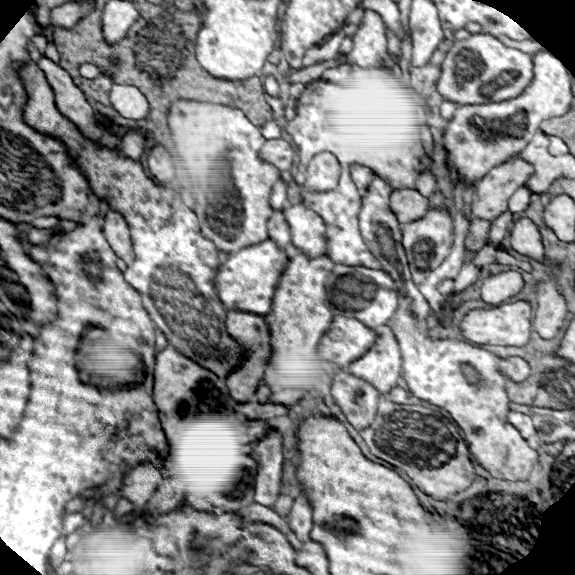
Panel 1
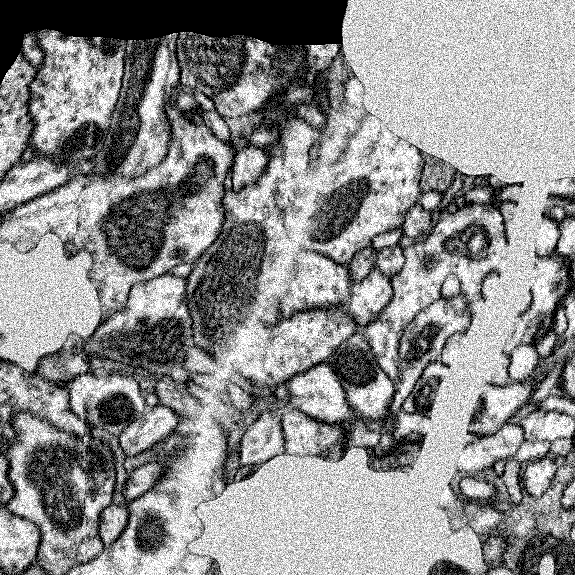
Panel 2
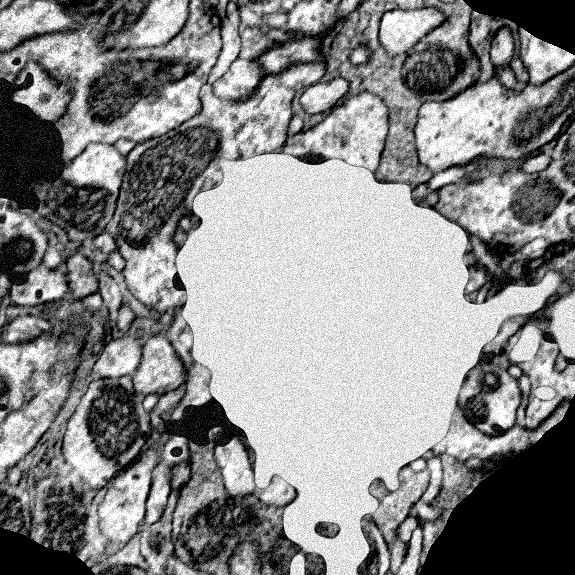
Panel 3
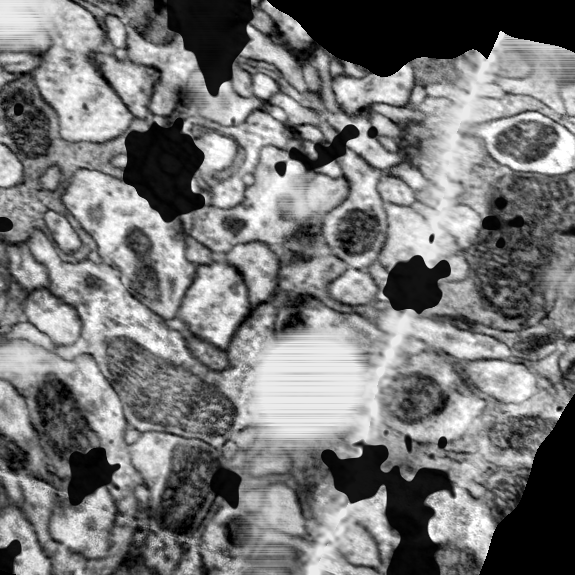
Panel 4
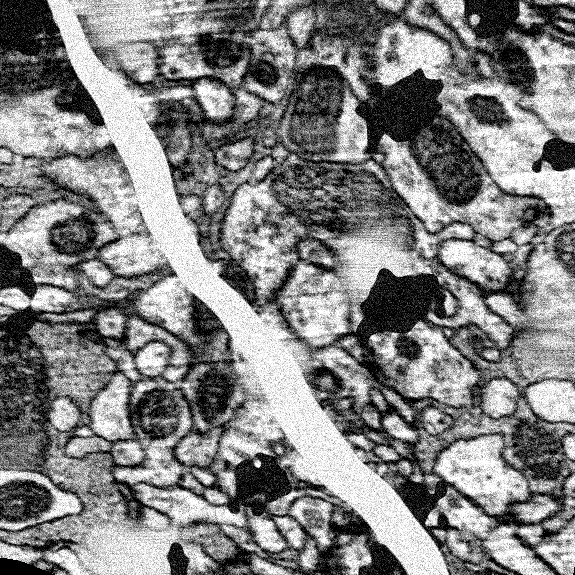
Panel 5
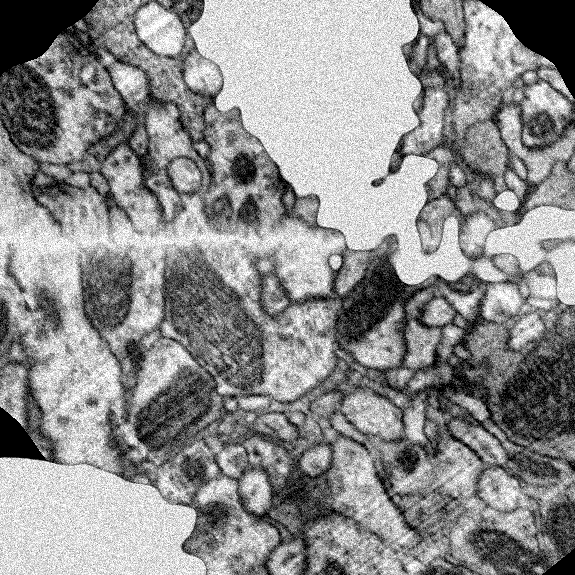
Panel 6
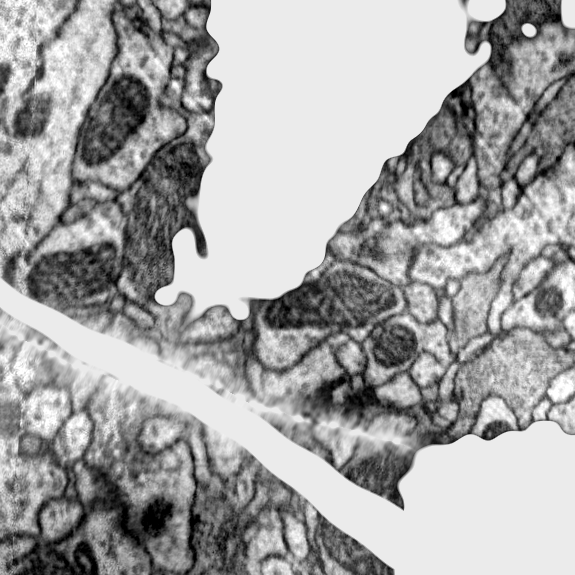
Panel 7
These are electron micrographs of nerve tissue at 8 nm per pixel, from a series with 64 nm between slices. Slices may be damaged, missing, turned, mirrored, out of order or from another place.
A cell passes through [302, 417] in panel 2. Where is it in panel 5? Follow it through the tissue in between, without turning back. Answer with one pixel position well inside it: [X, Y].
[141, 255]

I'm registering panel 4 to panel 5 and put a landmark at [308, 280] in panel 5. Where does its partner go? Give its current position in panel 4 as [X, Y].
[223, 322]

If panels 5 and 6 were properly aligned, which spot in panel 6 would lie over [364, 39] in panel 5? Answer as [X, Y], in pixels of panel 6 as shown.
[91, 433]

